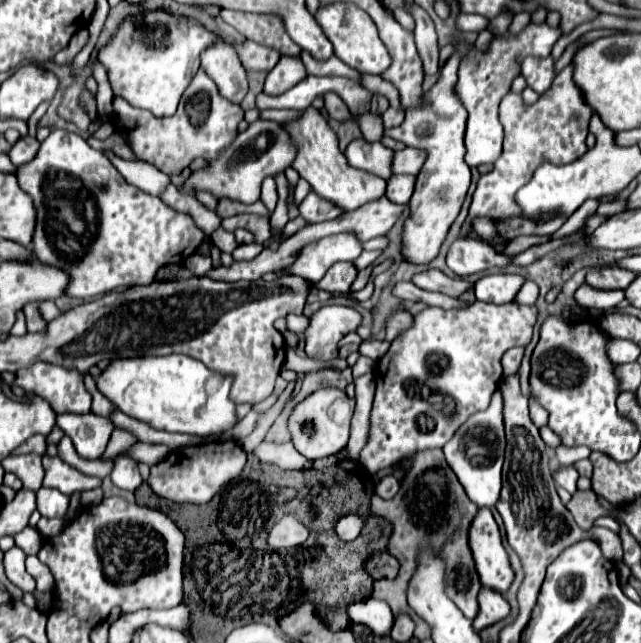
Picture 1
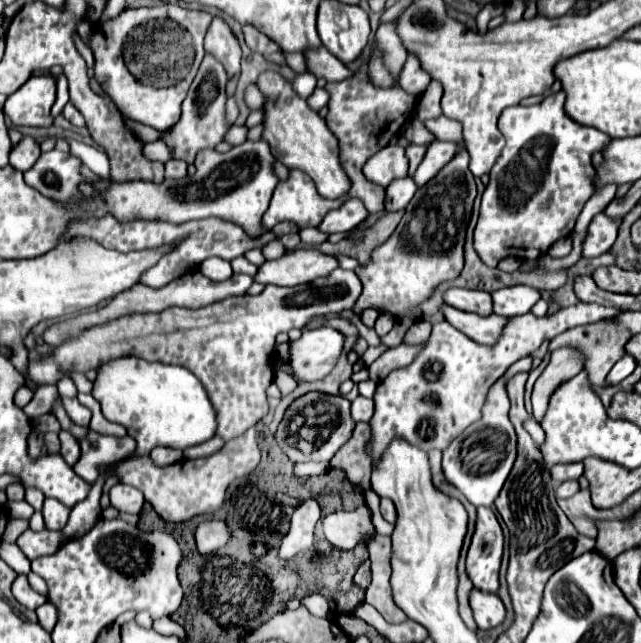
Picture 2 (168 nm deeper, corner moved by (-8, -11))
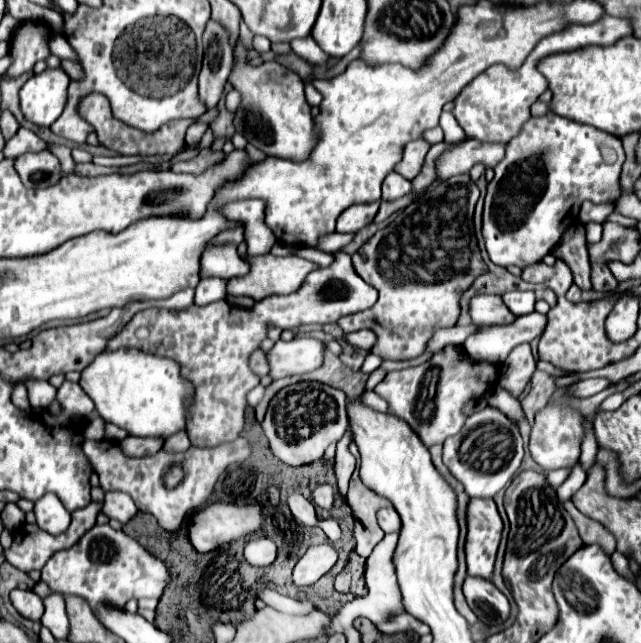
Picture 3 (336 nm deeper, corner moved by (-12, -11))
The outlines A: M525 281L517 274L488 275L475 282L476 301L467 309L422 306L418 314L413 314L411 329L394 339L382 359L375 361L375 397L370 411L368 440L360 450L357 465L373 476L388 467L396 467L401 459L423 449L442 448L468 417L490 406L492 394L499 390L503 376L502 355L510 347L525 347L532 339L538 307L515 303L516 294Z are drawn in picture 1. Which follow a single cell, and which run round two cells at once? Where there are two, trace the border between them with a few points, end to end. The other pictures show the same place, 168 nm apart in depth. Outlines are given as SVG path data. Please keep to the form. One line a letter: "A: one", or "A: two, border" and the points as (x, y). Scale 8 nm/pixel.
A: two, border (476, 300), (492, 303), (514, 302)

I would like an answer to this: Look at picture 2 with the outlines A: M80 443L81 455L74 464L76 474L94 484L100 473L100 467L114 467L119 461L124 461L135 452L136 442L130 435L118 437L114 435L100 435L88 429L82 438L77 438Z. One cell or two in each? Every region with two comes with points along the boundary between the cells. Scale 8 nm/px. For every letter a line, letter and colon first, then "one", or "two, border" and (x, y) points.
A: one

